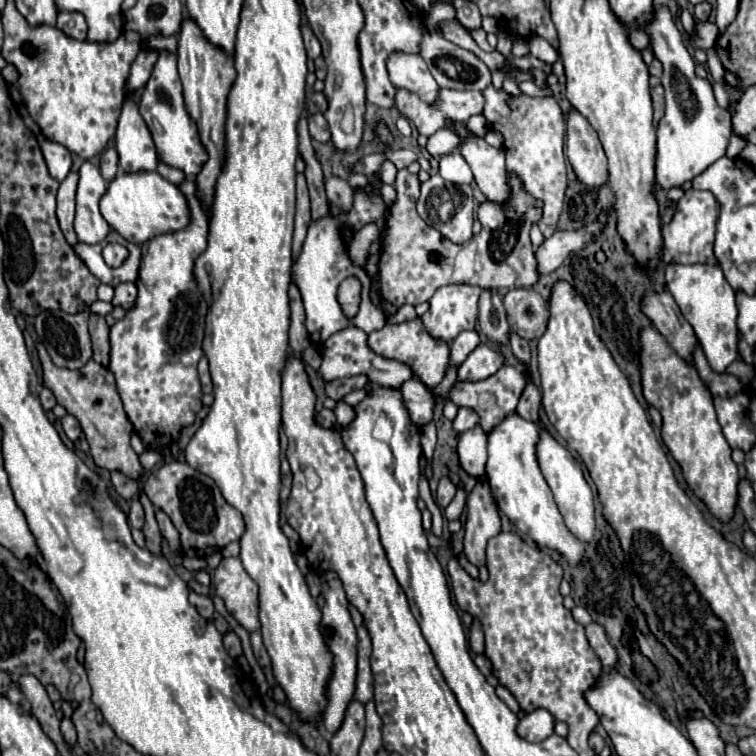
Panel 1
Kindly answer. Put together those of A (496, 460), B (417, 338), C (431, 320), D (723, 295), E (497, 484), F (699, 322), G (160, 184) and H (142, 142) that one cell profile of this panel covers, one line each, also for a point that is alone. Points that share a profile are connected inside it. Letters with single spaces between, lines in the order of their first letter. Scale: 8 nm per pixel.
A E
B
C
D F
G
H

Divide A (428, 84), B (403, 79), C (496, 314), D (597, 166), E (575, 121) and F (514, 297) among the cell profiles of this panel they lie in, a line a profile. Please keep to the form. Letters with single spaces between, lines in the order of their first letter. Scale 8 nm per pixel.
A B
C
D E
F

